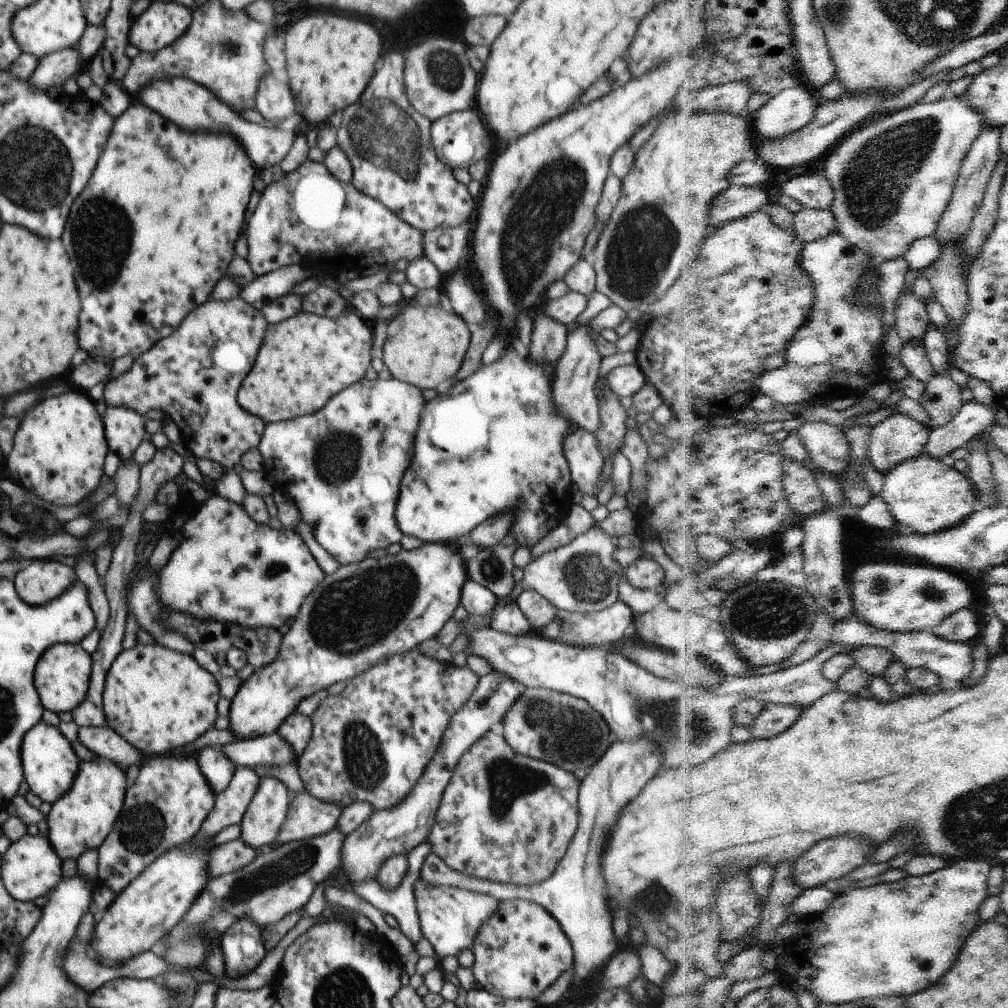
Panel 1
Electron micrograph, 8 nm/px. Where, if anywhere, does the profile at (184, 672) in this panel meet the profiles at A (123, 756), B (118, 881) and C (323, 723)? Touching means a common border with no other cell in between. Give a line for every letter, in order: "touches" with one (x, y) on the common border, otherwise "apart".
A: touches (126, 740)
B: touches (166, 754)
C: apart

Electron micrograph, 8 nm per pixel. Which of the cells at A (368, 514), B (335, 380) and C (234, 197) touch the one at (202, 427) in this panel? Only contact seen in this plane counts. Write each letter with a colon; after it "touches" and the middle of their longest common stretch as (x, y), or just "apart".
A: touches (261, 435)
B: touches (245, 377)
C: touches (174, 330)

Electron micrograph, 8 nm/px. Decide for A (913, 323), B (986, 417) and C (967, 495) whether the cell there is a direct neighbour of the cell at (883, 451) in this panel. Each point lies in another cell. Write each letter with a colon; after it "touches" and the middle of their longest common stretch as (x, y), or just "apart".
A: apart
B: touches (928, 441)
C: touches (904, 462)

